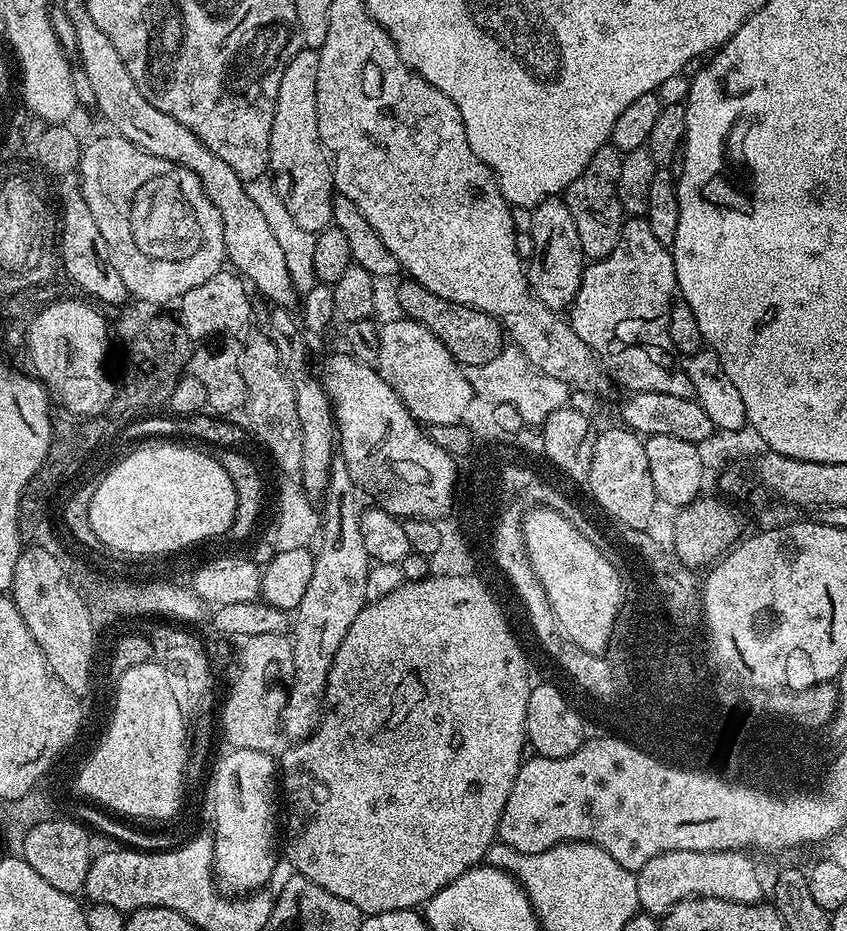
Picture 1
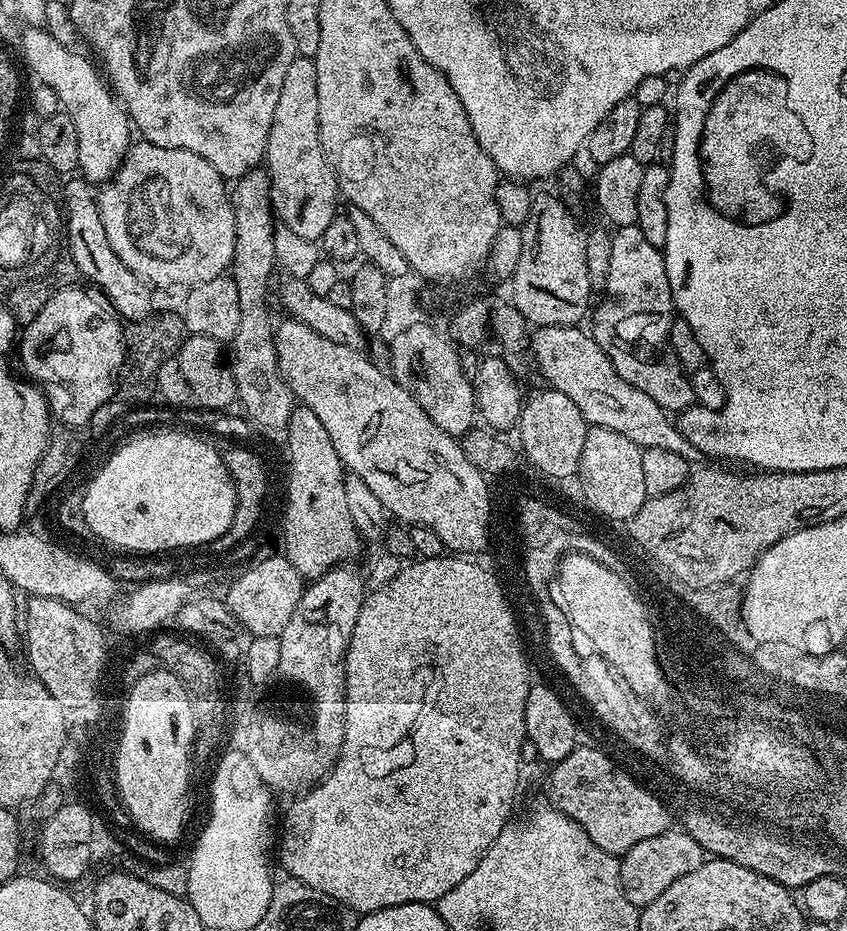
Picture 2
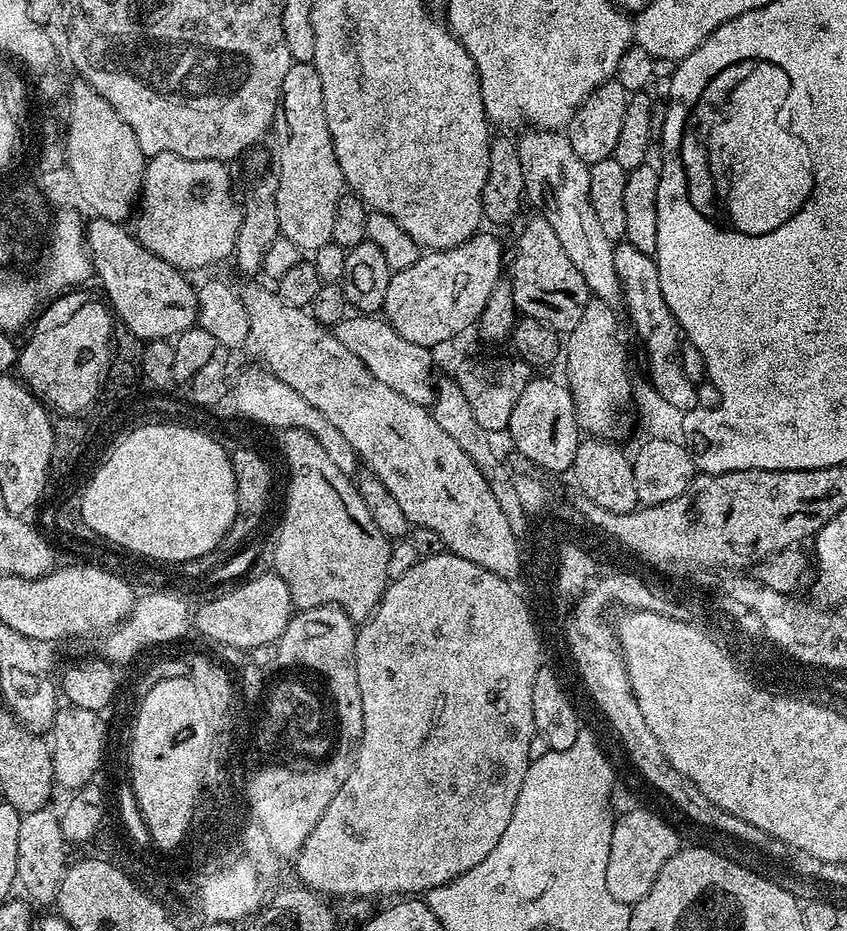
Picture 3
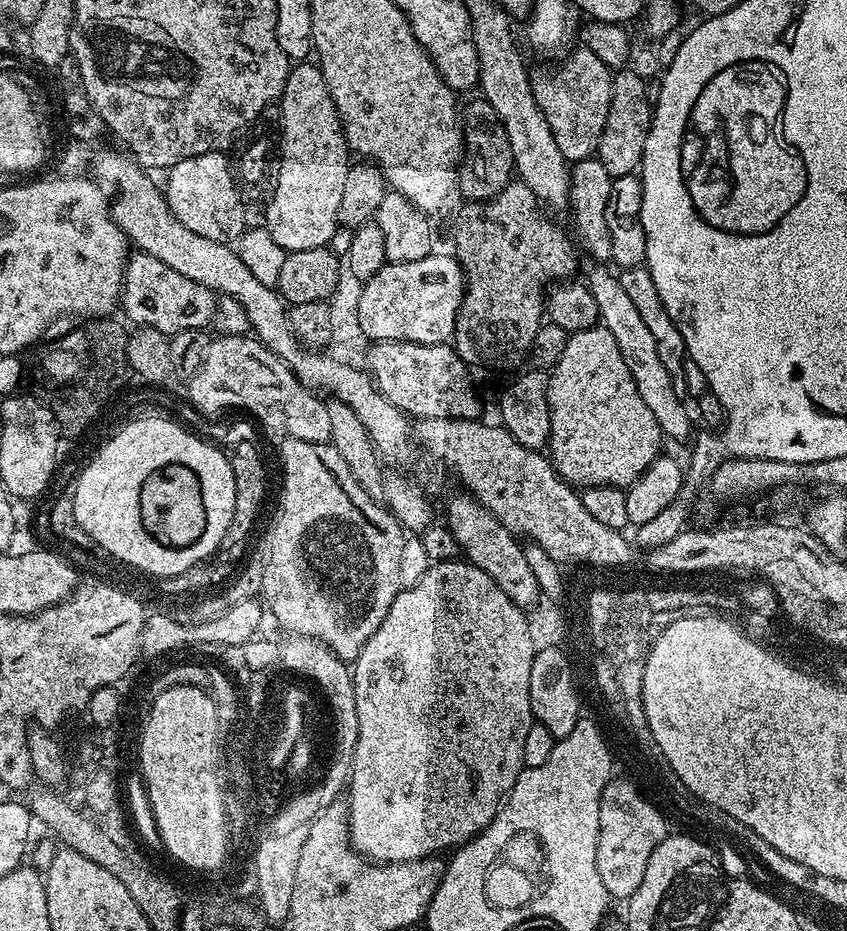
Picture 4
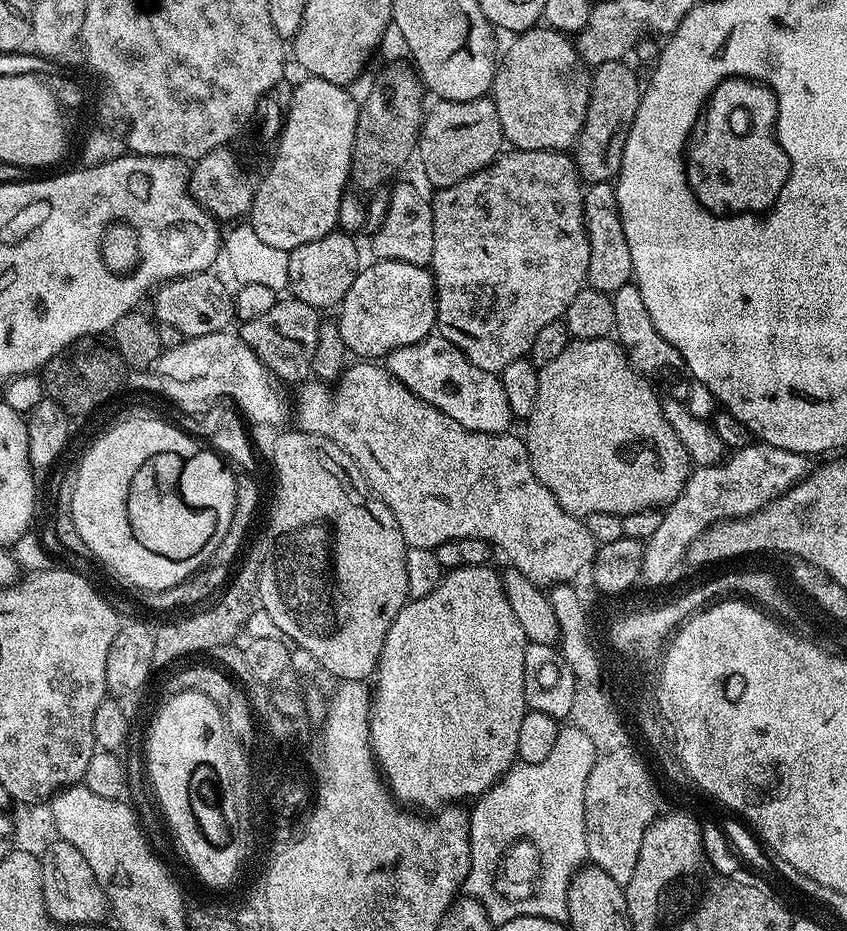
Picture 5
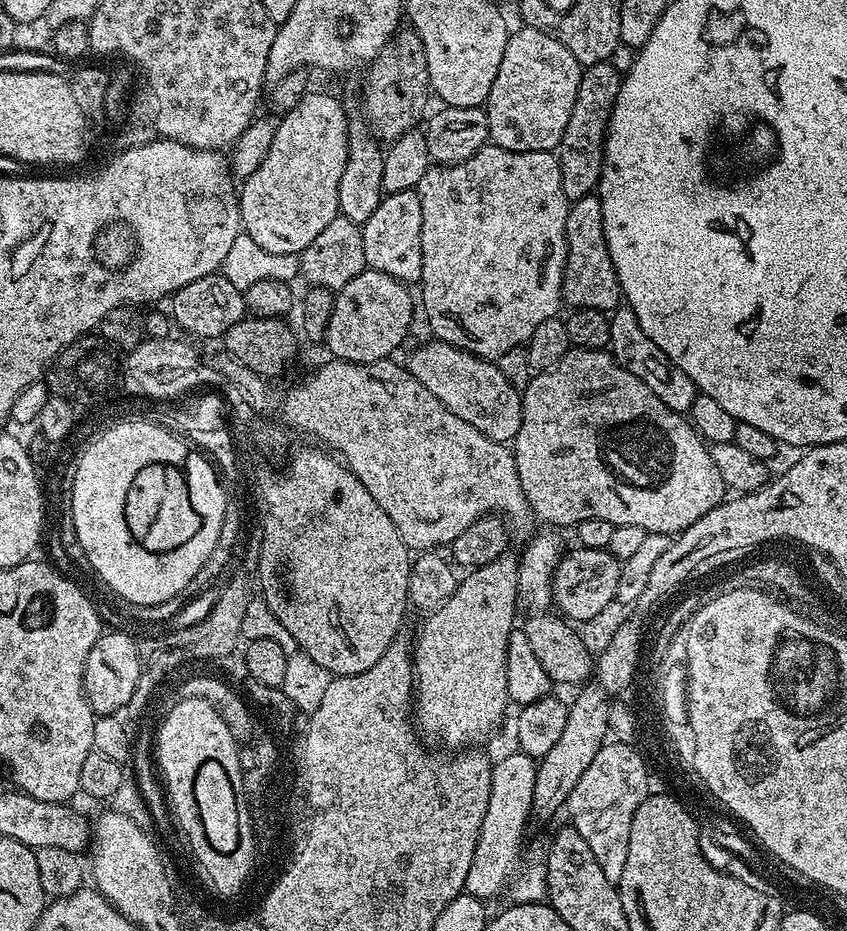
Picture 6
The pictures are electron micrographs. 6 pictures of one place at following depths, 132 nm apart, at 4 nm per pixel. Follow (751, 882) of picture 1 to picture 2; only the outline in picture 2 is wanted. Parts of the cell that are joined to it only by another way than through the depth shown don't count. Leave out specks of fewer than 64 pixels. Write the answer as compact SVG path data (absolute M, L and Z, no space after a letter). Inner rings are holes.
M669 830L654 838L646 838L624 853L620 860L622 890L632 904L649 904L654 902L654 898L658 898L658 894L662 894L662 890L668 889L673 882L678 882L682 874L696 870L705 859L706 853L702 846L683 830Z

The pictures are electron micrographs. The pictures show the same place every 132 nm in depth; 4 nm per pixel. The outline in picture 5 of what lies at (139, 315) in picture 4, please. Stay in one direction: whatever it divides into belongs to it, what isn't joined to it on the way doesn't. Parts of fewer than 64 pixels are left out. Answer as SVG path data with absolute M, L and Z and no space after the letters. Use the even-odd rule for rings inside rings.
M212 270L195 272L189 276L182 276L179 280L164 281L151 297L151 315L163 326L174 326L184 338L225 331L231 325L228 323L233 323L234 320L232 296L214 273Z

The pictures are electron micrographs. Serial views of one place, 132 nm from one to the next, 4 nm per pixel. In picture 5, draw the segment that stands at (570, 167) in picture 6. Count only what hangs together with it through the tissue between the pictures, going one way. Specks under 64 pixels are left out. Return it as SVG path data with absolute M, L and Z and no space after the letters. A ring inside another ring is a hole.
M611 60L595 65L591 77L590 102L586 106L584 125L574 145L576 169L585 185L606 184L615 181L616 175L620 173L620 167L622 166L622 150L626 146L630 126L634 126L634 114L638 114L638 106L642 95L642 80L640 84L635 70L624 60Z

